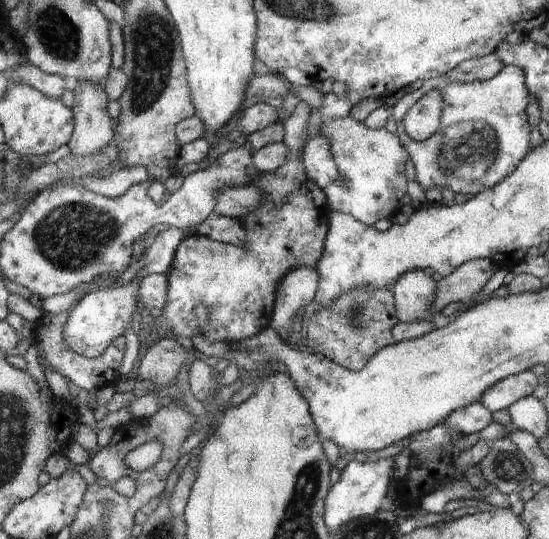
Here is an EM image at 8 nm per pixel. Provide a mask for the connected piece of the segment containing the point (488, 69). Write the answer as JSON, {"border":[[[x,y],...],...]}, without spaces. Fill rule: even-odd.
{"border":[[[495,53],[488,57],[477,57],[466,60],[446,74],[446,79],[452,83],[472,83],[473,81],[488,81],[504,67],[504,63]]]}

